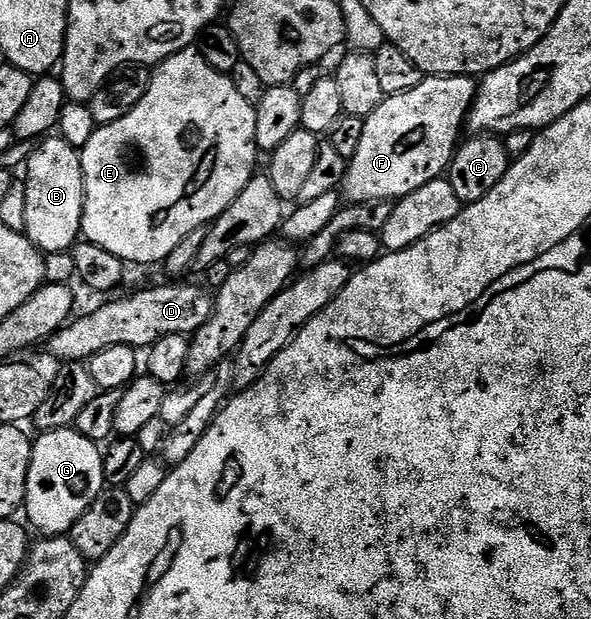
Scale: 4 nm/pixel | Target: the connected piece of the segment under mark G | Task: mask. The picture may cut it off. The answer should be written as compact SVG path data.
M75 427L59 428L53 432L40 432L35 437L32 446L32 461L28 471L26 482L26 494L24 495L23 511L28 511L27 523L40 531L45 537L63 536L71 533L74 522L90 510L90 502L98 498L106 485L104 482L104 452L97 441L86 438L82 433L76 431Z

